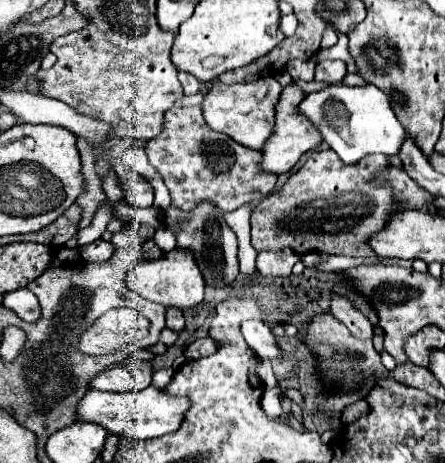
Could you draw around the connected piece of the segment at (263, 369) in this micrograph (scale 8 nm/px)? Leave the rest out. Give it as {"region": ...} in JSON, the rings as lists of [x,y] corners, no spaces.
{"region":[[[261,359],[257,364],[257,373],[261,380],[263,380],[263,389],[269,390],[277,385],[272,370],[272,365],[269,360]]]}

